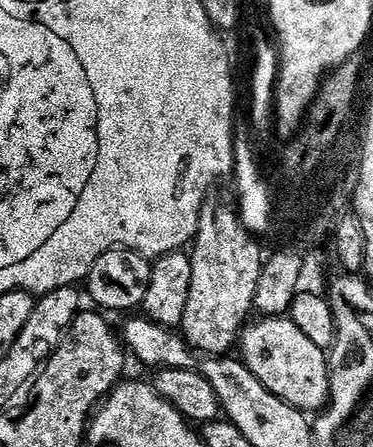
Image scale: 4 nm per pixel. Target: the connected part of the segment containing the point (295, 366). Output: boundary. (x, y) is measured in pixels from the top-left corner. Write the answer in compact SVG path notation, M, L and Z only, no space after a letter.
M260 317L257 320L245 326L238 340L239 354L250 373L254 373L274 397L282 397L282 401L299 411L323 411L332 393L329 356L325 348L314 345L314 341L294 325L291 317Z

